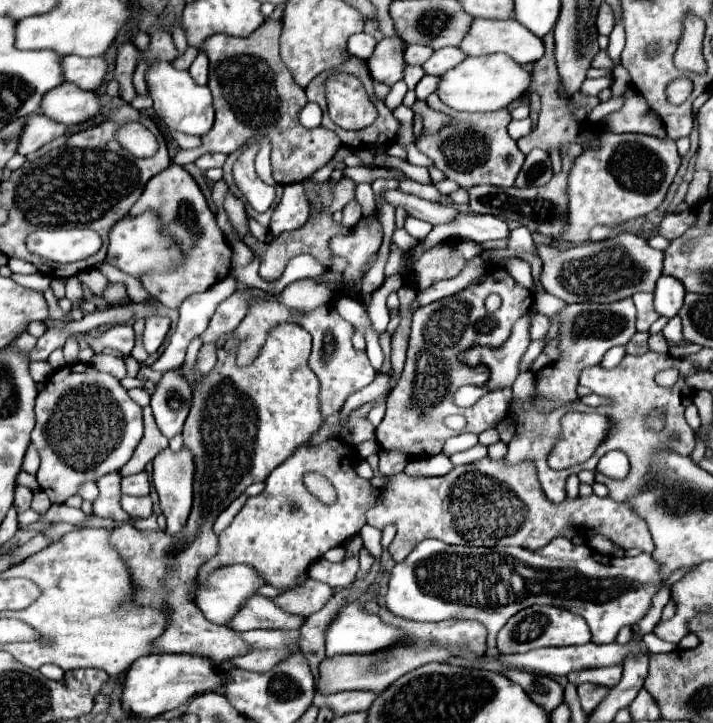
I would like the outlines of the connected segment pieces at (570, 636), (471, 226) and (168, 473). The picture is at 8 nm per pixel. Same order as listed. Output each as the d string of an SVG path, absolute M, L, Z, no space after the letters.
M534 605L518 611L518 615L514 615L498 633L500 653L526 653L538 647L564 647L584 643L590 643L590 629L586 627L586 621L572 611L552 605Z
M460 213L456 219L448 224L434 226L428 236L402 257L399 273L404 274L406 267L436 244L452 239L452 237L470 237L476 243L490 241L490 239L508 239L510 229L506 221L494 215L471 215Z
M182 447L180 451L166 449L154 457L154 487L160 495L160 507L162 513L166 515L168 521L166 531L170 535L176 535L186 525L192 507L192 483L194 483L194 457L190 455L188 447Z

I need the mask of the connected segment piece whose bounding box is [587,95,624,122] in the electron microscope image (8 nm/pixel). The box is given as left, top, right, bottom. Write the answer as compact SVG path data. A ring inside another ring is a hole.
M612 97L606 102L599 103L588 115L587 120L598 122L607 115L619 110L624 103L624 97Z

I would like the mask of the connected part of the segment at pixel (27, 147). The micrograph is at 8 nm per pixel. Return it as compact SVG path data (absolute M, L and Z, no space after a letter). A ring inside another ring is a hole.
M34 115L28 119L28 123L24 125L22 137L20 137L20 147L18 153L20 155L28 155L38 151L42 145L54 141L56 137L64 135L68 131L66 125L52 121L46 115Z

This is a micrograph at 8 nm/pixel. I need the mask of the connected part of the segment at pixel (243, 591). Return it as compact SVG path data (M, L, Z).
M250 565L220 567L208 575L194 603L212 623L228 623L262 585L264 579Z

